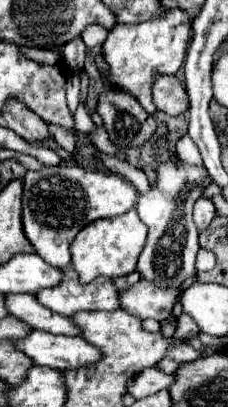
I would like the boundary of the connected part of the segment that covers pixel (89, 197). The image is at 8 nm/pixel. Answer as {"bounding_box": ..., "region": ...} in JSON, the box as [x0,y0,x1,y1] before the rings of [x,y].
{"bounding_box":[22,167,136,269],"region":[[[44,167],[26,173],[22,199],[22,227],[34,251],[50,265],[66,269],[70,265],[68,247],[76,233],[96,219],[116,217],[132,209],[136,189],[122,177],[86,171],[84,167]]]}

